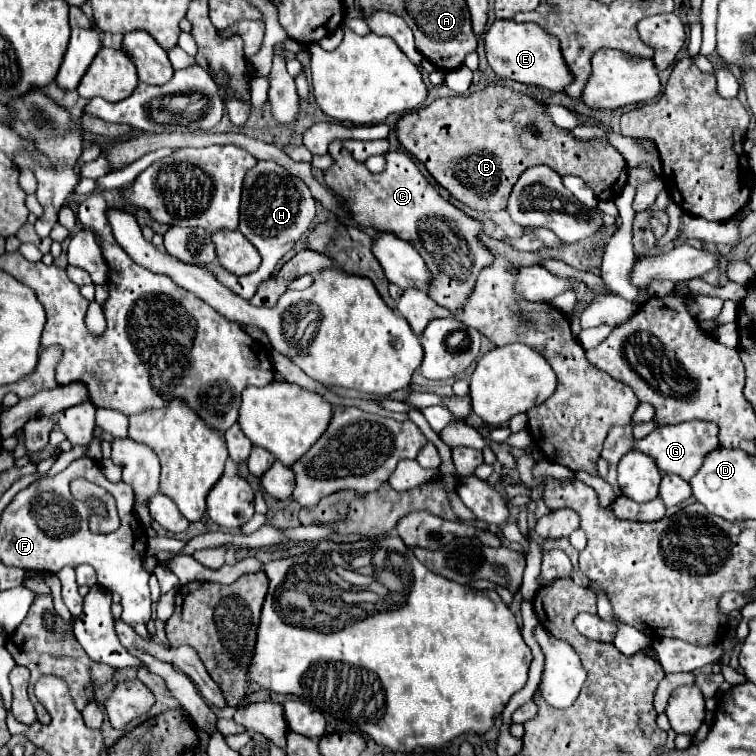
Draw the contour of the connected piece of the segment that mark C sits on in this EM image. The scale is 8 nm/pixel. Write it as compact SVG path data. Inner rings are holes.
M339 139L333 145L329 145L329 153L335 159L335 167L325 171L325 183L347 203L353 221L361 227L389 229L391 233L399 235L399 239L411 243L413 249L417 249L417 253L425 259L427 267L431 269L431 275L433 275L433 285L429 287L427 295L449 311L463 309L465 303L469 301L469 295L475 289L479 273L493 263L493 255L477 239L477 235L481 233L481 225L475 219L467 217L457 207L453 207L447 199L443 199L437 193L437 189L425 179L425 175L419 171L419 167L413 163L413 159L405 153L387 153L385 169L381 173L371 173L361 161L353 159L353 155L343 147L343 143Z

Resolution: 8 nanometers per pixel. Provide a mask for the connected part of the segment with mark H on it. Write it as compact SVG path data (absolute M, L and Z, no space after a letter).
M257 161L257 165L245 173L239 231L243 235L247 235L247 239L257 247L259 255L263 257L261 267L255 273L249 273L249 275L243 275L243 277L221 273L219 265L215 265L215 263L213 265L203 265L203 267L211 269L221 279L221 283L231 287L237 295L241 295L243 299L251 299L257 291L257 285L271 277L279 259L307 231L313 217L315 217L315 199L313 199L309 187L299 177L293 177L291 173L287 173L275 161Z

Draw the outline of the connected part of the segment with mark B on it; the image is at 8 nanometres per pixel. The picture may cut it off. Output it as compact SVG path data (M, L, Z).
M489 85L467 97L443 97L419 111L403 115L397 125L397 137L401 145L427 167L437 185L447 189L449 195L463 205L477 211L505 209L507 195L517 183L521 171L541 163L553 167L559 175L581 177L593 189L597 199L617 199L627 185L627 163L615 147L605 141L575 141L567 129L553 125L553 121L543 113L541 103L503 85Z

